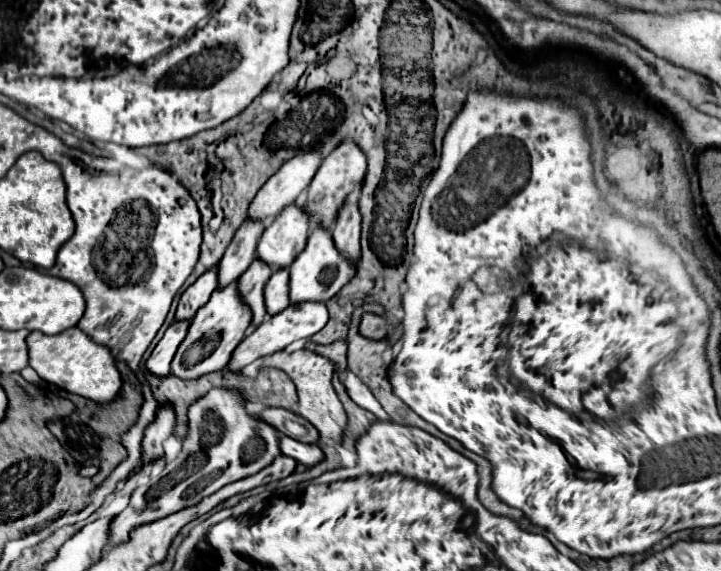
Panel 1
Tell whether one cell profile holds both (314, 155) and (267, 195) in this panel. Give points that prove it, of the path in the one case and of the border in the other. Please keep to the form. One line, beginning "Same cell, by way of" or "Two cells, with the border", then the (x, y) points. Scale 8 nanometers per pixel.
Same cell, by way of (269, 197)

